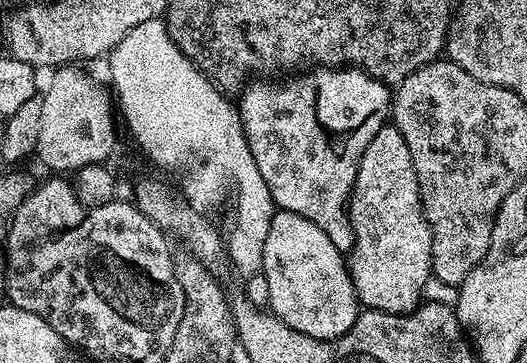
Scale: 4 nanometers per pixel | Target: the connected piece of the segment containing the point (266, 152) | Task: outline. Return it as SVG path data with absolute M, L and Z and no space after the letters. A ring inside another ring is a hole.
M309 69L298 75L301 75L298 79L282 87L250 82L239 95L241 128L247 137L251 157L255 157L255 165L259 165L263 181L267 181L274 204L282 211L307 217L311 225L319 225L319 229L327 233L335 249L348 253L352 251L354 241L348 206L357 166L367 145L371 145L371 137L375 137L390 118L391 91L386 84L360 69Z

